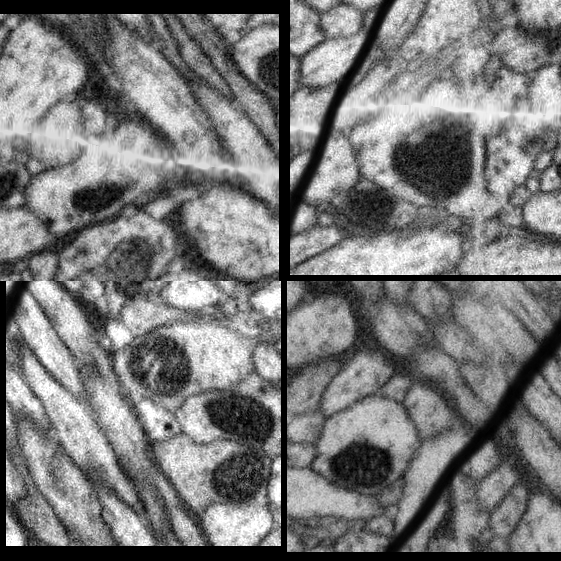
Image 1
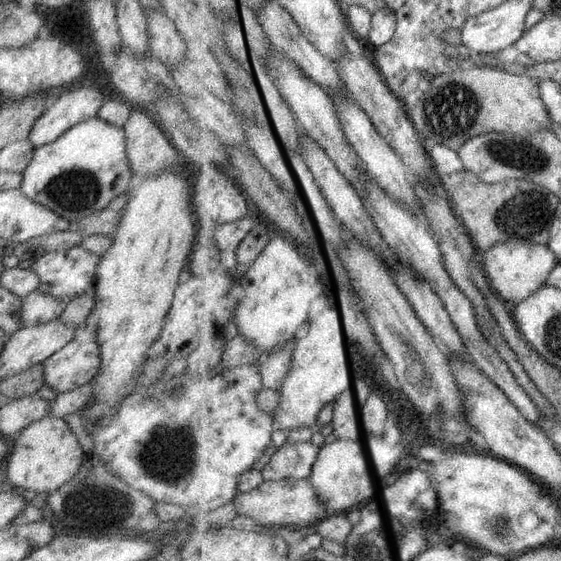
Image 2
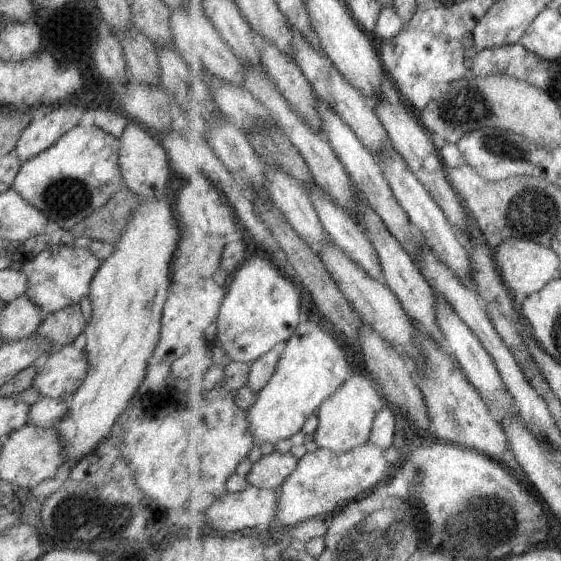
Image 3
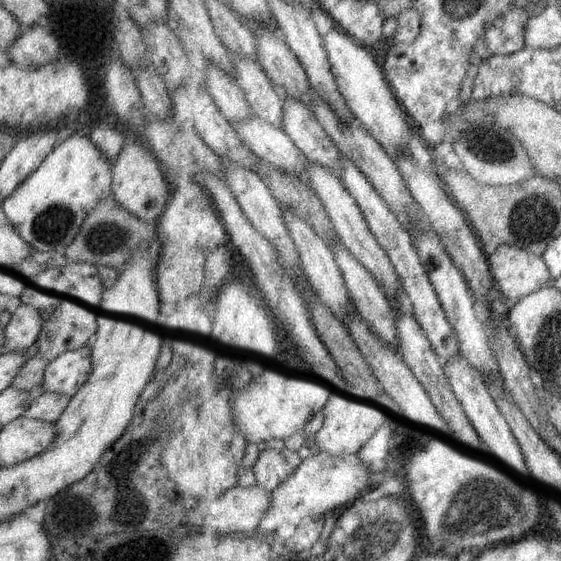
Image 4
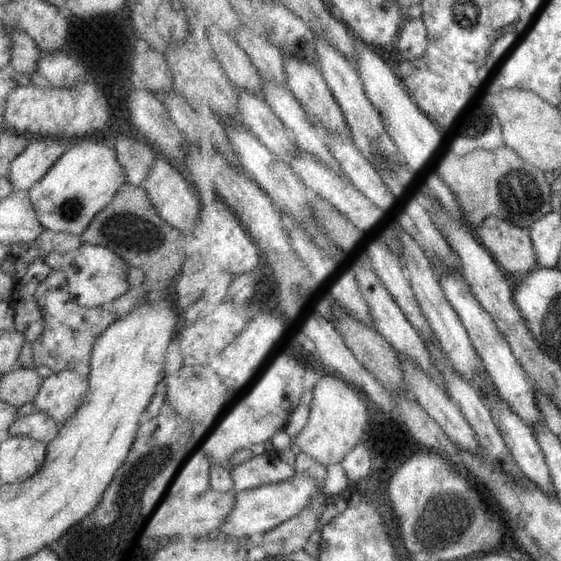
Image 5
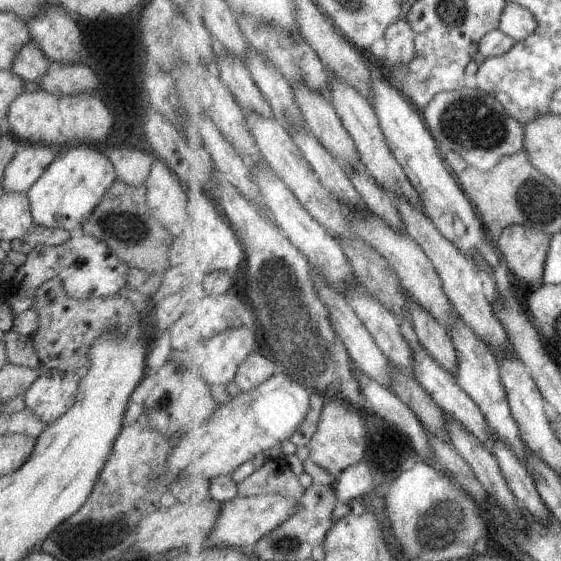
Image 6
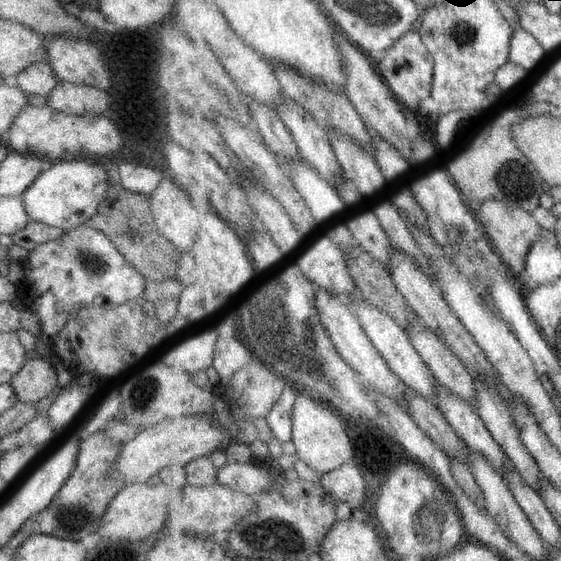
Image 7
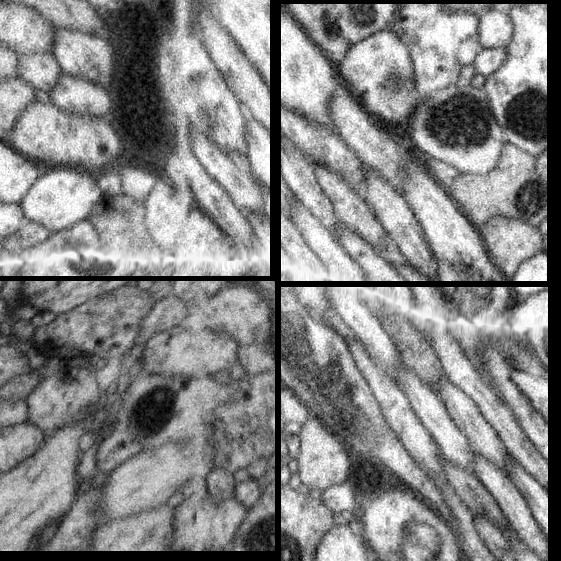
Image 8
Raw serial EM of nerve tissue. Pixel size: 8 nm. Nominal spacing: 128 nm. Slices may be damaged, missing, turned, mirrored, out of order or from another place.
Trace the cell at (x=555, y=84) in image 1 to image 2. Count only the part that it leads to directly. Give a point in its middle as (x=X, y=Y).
(x=275, y=368)

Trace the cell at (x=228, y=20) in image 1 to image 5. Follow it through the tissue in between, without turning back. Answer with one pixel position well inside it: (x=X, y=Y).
(x=512, y=246)

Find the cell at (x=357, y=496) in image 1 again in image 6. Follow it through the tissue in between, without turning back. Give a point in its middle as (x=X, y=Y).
(x=9, y=217)

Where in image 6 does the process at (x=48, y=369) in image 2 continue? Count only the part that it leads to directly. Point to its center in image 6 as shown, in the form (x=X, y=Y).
(x=49, y=396)

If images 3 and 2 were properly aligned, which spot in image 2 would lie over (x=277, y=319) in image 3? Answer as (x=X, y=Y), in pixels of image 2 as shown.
(x=288, y=316)

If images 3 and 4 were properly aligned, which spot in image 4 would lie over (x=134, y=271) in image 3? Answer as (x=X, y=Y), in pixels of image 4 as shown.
(x=126, y=286)

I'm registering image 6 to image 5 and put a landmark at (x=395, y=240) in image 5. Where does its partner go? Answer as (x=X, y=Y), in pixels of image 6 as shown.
(x=412, y=253)

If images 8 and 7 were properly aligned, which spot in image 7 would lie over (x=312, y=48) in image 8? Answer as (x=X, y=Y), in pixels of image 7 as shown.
(x=342, y=45)

